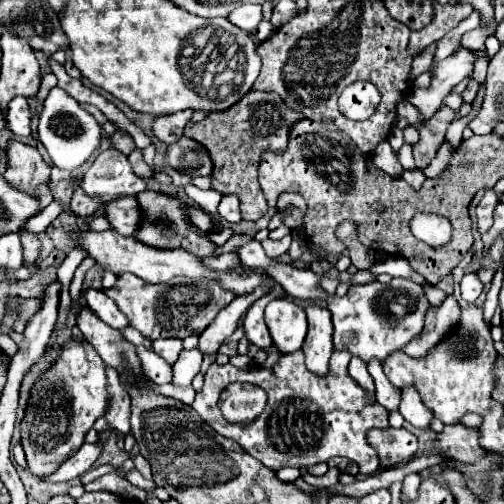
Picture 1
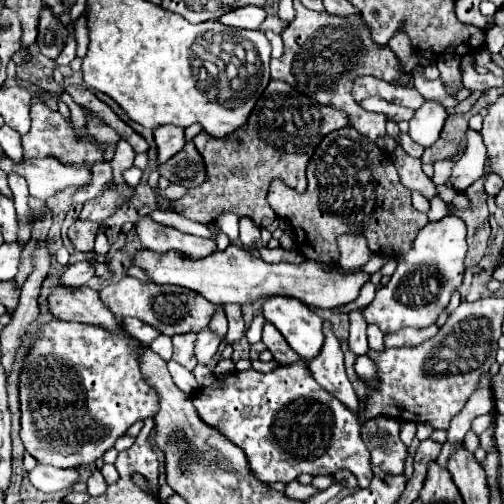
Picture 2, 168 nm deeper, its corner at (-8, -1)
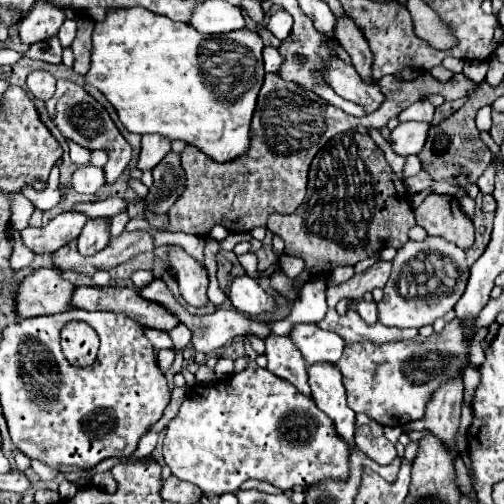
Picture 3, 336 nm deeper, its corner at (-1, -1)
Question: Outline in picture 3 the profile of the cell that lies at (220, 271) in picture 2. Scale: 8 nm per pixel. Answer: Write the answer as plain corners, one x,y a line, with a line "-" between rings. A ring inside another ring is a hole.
379,260
363,274
355,274
349,282
345,282
341,286
331,284
327,288
327,304
335,308
339,300
359,300
359,298
363,298
365,292
373,292
375,288
383,288
389,280
389,272
391,272
391,262

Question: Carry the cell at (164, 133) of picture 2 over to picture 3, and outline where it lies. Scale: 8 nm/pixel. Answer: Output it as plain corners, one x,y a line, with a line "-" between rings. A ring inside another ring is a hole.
145,134
143,142
141,142
141,154
139,154
139,162
137,168
139,170
151,170
155,168
155,164
159,164
159,160
171,150
171,142
157,136
157,134

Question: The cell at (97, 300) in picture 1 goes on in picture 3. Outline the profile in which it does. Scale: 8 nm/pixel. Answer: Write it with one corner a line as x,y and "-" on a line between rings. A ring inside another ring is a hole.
147,328
147,330
145,330
145,336
149,338
149,342
151,342
157,350
161,350
161,348
173,350
173,340
169,338
169,334
165,334
165,332
161,332
161,330
151,330
151,328

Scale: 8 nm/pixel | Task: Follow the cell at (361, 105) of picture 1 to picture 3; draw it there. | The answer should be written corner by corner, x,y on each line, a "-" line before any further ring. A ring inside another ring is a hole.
333,56
329,60
329,64
325,66
323,78
341,98
363,106
367,114
375,112
381,106
381,102
385,100
385,96
381,94
377,84
365,84
357,76
355,68
337,56

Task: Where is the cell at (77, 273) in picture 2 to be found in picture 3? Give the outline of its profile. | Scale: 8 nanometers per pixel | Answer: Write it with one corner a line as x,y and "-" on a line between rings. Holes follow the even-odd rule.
89,218
77,238
77,250
81,256
93,256
109,244
107,218

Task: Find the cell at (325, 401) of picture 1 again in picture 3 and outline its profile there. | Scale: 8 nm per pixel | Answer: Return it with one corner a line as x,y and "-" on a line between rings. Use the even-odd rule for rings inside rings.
249,362
239,374
215,384
195,384
189,390
185,402
179,408
177,418
167,426
163,440
163,458
171,468
173,476
197,484
203,492
227,494
237,490
245,480
265,480
283,492
295,484
309,486
325,478
347,478
349,470
349,448
335,434
333,422
313,404
309,396
297,392
293,384
285,384
275,374

